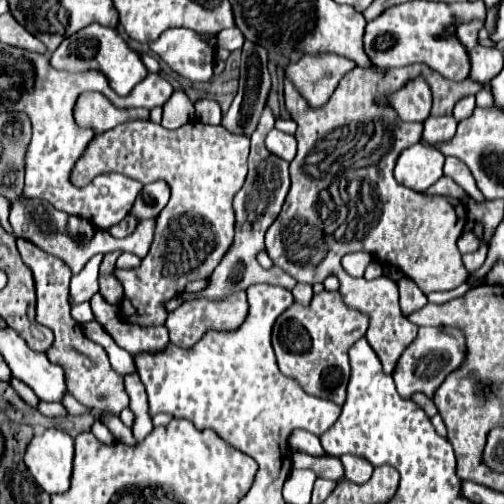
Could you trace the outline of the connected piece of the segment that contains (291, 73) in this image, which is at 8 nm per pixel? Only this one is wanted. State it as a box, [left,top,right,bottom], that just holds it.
[287,54,355,108]

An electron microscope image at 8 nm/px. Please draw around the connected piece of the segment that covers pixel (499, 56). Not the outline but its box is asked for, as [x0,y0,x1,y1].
[469,46,503,82]

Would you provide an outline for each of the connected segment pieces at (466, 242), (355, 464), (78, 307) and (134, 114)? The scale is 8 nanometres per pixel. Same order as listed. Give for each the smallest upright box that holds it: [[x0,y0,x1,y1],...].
[[457,232,479,254],[341,456,373,484],[71,302,95,324],[73,92,150,134]]

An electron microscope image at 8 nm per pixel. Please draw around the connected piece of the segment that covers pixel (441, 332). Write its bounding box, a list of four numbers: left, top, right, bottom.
[393,328,465,398]

